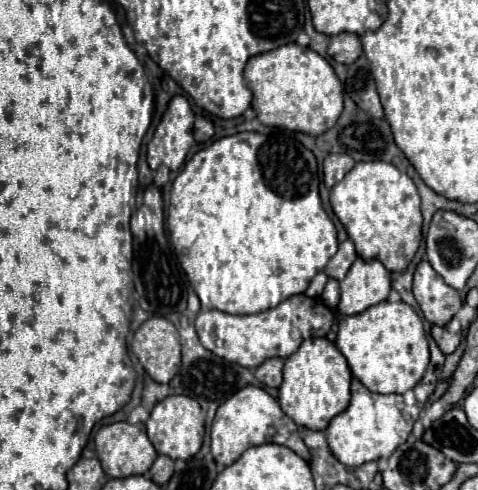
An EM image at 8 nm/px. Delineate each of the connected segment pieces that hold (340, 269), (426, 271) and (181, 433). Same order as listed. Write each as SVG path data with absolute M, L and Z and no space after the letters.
M346 240L346 242L342 242L340 246L338 246L338 252L330 258L330 262L328 262L328 266L324 268L324 272L330 276L330 278L334 278L334 280L344 280L344 276L346 276L346 272L350 270L350 266L352 266L352 262L358 258L358 254L356 254L356 250L354 250L354 244L350 242L350 240Z
M422 260L414 272L414 298L424 318L434 326L446 326L462 306L460 294L450 288L426 260Z
M168 396L154 406L150 420L146 422L148 438L158 454L170 456L172 460L190 460L202 446L204 418L206 416L196 400L188 396Z

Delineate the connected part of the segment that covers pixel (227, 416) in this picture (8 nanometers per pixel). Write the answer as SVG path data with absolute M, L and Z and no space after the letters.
M246 386L244 390L238 390L232 398L228 398L228 402L220 406L220 410L216 410L216 418L212 422L212 456L220 468L226 468L236 462L248 448L266 442L282 444L300 454L304 460L310 458L308 448L298 434L298 426L282 412L280 404L266 390Z

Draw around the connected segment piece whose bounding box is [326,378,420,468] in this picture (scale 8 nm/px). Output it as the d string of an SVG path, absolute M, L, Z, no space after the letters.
M352 380L352 400L350 406L330 420L326 428L326 438L332 454L348 468L356 468L370 460L388 458L412 432L418 418L418 406L406 406L400 394L374 394L360 380Z

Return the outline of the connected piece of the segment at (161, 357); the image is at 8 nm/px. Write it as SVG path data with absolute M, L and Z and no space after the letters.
M148 318L132 340L132 352L154 382L166 384L180 370L180 336L176 326L162 318Z

